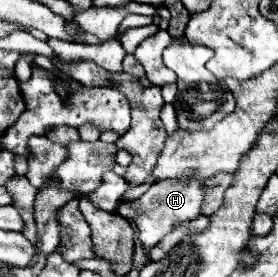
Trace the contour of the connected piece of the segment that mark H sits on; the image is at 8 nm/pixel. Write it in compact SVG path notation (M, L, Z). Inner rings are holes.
M196 178L194 180L162 180L162 184L152 184L148 192L142 194L140 198L120 204L116 208L116 214L120 214L126 220L132 218L136 222L136 228L140 232L138 240L142 242L144 250L150 250L174 228L174 224L198 218L202 200L204 200L202 180L196 180Z

